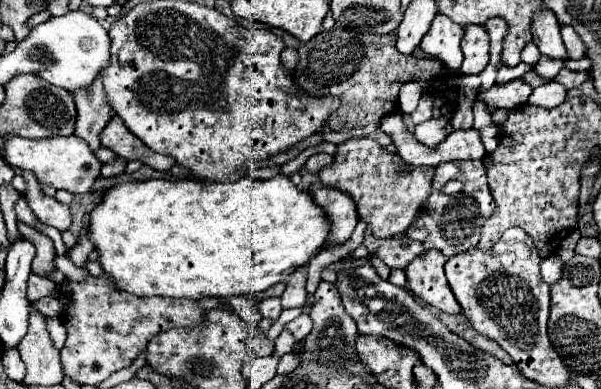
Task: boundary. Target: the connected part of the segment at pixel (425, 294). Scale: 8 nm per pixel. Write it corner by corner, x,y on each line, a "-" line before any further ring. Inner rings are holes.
426,250
424,254
416,256
406,268
408,288
426,304
446,314
460,314
462,308
458,306
444,276
444,262
446,258
438,250

